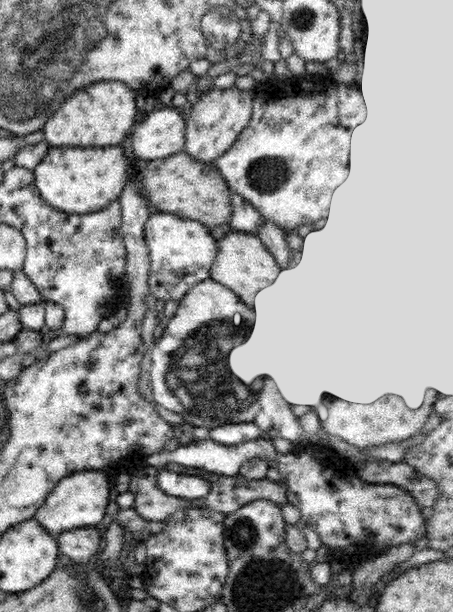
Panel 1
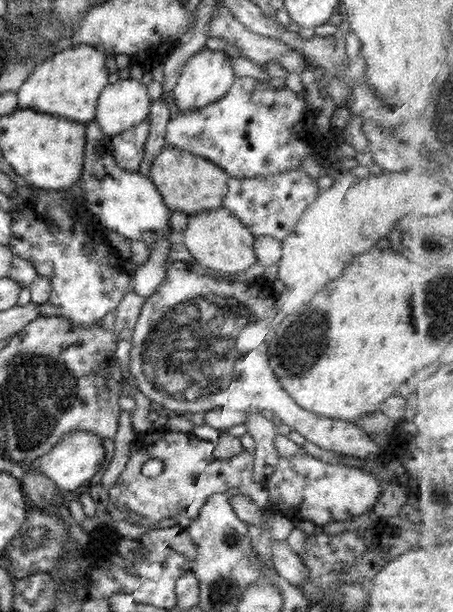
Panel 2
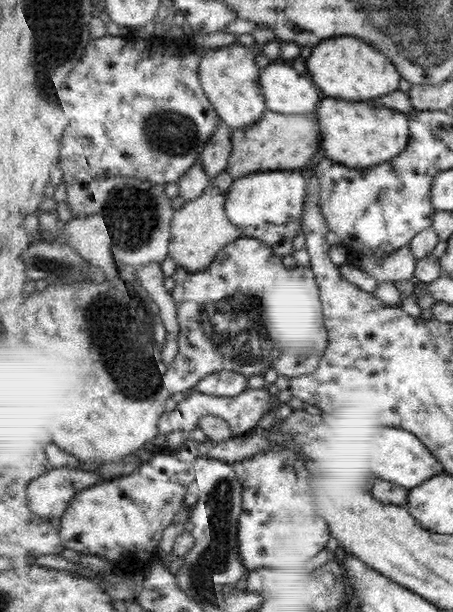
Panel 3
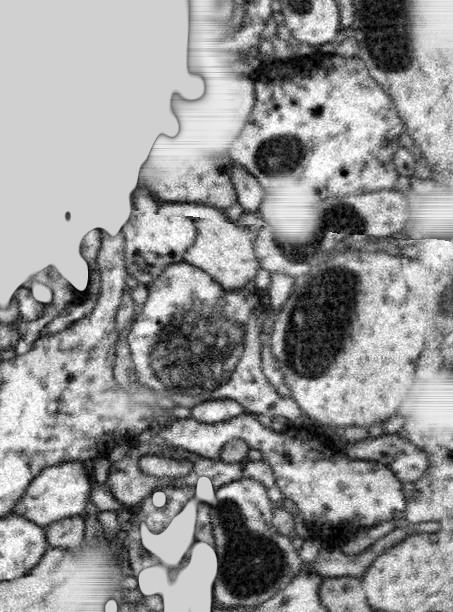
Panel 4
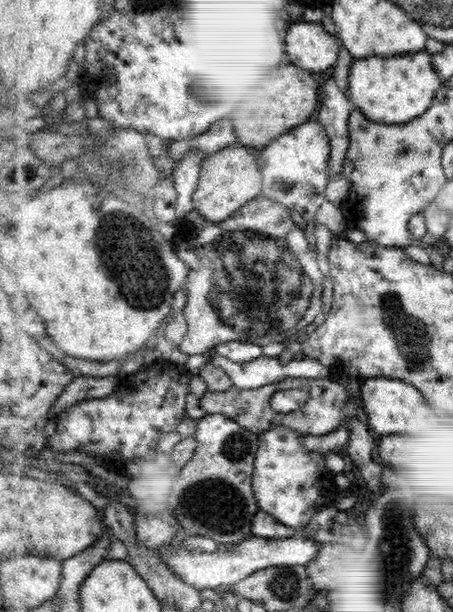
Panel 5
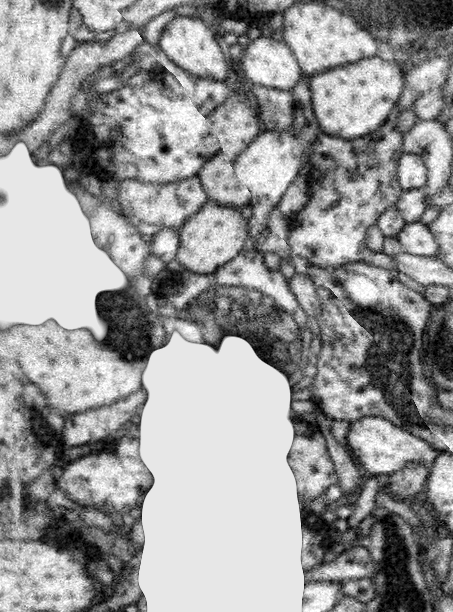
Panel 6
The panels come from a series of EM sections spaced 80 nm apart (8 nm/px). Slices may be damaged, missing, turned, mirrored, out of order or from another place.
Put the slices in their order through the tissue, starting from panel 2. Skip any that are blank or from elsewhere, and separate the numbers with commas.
2, 6, 5, 1, 4, 3

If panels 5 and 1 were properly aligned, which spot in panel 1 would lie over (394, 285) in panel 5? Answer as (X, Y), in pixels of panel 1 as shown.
(78, 373)

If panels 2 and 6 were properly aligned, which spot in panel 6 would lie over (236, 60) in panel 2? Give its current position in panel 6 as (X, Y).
(155, 26)

